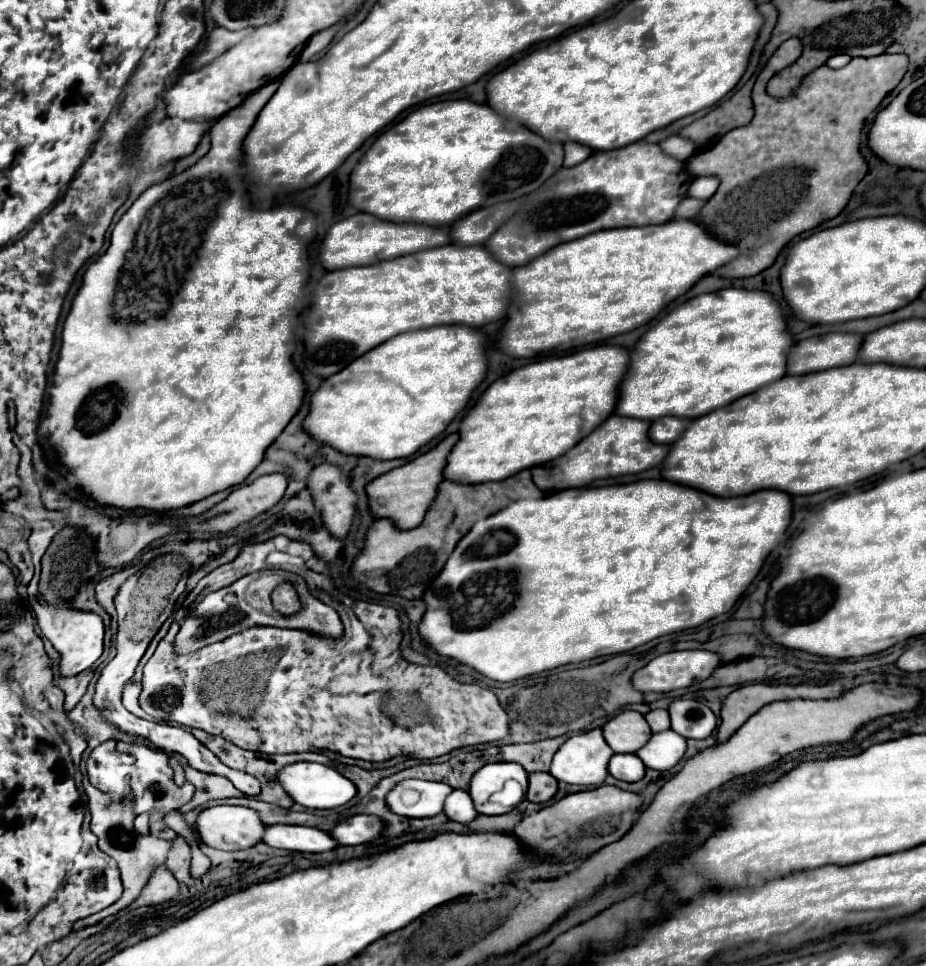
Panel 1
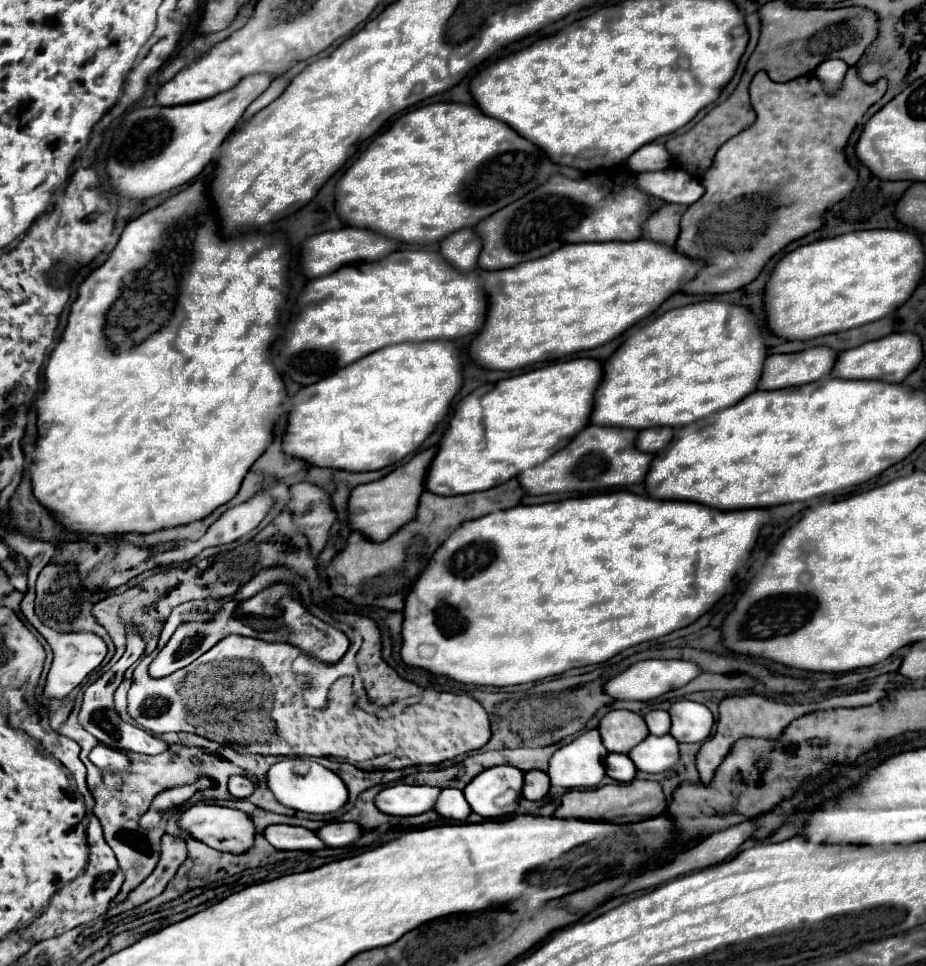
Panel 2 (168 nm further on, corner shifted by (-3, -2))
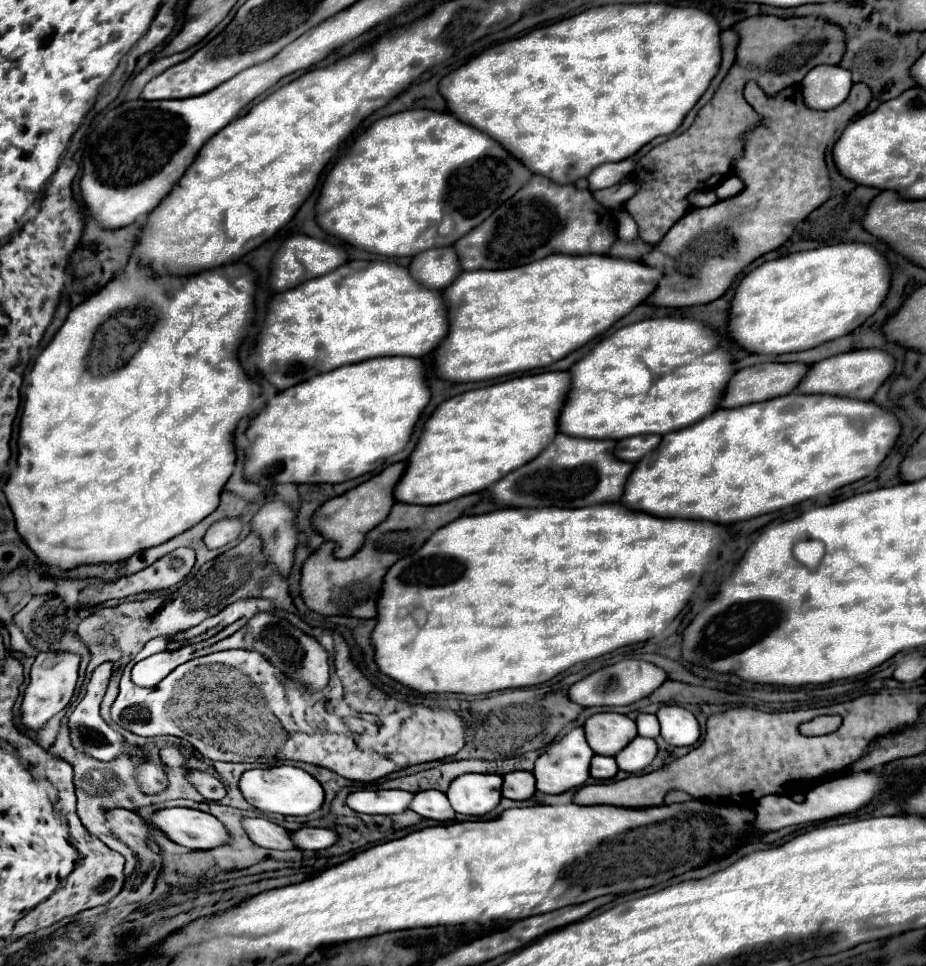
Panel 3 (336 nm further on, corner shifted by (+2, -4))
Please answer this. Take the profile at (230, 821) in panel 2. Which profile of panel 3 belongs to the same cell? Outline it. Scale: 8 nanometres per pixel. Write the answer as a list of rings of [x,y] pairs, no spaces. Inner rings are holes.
[[[162,809],[150,819],[168,839],[190,849],[216,849],[228,843],[228,829],[214,817],[196,809]]]

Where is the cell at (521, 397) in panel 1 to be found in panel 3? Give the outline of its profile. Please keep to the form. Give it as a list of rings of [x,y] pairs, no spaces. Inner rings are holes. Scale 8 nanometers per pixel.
[[[548,371],[472,389],[444,401],[430,415],[428,425],[424,425],[422,437],[412,451],[408,467],[396,487],[396,501],[414,505],[448,503],[452,499],[484,491],[516,467],[536,459],[536,455],[540,455],[540,451],[544,451],[544,447],[548,447],[548,443],[552,443],[554,435],[558,433],[558,417],[564,407],[564,399],[568,399],[568,389],[568,371]]]

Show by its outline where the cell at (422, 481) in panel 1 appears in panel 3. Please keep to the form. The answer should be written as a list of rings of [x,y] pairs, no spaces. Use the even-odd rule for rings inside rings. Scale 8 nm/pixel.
[[[404,461],[388,465],[384,471],[380,471],[372,479],[368,479],[366,483],[362,483],[362,485],[346,491],[340,497],[328,499],[314,513],[312,525],[326,537],[326,541],[334,541],[338,545],[336,547],[336,557],[338,559],[354,555],[364,545],[364,539],[366,539],[368,531],[372,531],[376,525],[380,525],[388,517],[388,511],[396,503],[396,499],[394,499],[394,487],[400,481],[400,477],[404,475],[404,469],[406,469]]]

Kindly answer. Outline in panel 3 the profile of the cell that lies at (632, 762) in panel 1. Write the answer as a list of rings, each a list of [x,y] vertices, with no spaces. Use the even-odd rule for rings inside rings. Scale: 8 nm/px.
[[[594,755],[592,765],[590,765],[590,775],[594,779],[612,779],[618,773],[618,765],[614,757],[604,757],[604,755]]]

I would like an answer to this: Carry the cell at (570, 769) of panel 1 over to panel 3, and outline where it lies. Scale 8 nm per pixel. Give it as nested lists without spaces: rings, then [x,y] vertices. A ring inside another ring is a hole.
[[[576,727],[566,737],[562,737],[558,743],[548,745],[548,749],[536,759],[534,777],[536,777],[536,789],[542,793],[564,793],[568,789],[582,787],[586,779],[590,777],[590,761],[594,757],[594,751],[588,747],[584,729]]]

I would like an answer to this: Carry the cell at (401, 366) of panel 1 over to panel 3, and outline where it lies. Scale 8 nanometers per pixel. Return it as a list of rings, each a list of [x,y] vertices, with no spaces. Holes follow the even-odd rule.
[[[374,357],[316,375],[300,385],[280,391],[246,431],[246,479],[258,485],[274,483],[344,483],[382,469],[386,459],[404,449],[412,429],[430,401],[426,365],[416,357]]]

